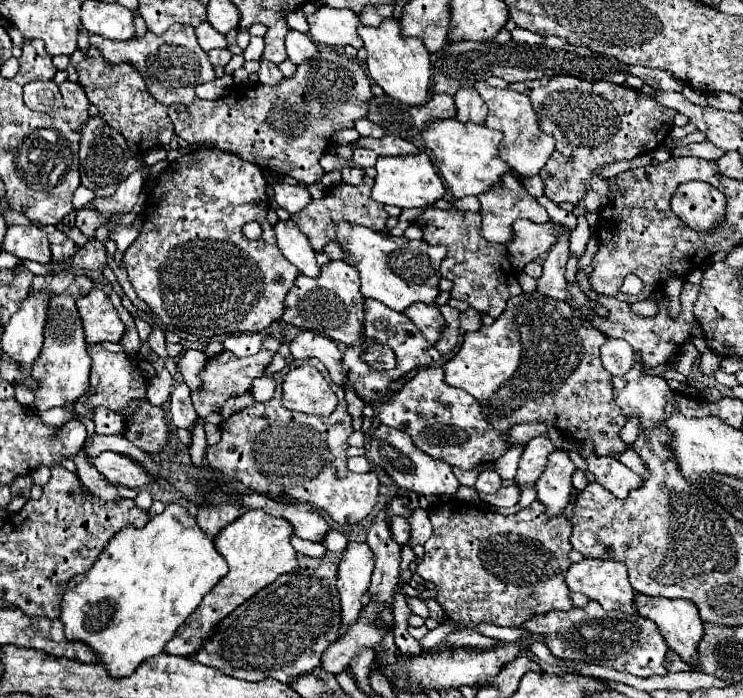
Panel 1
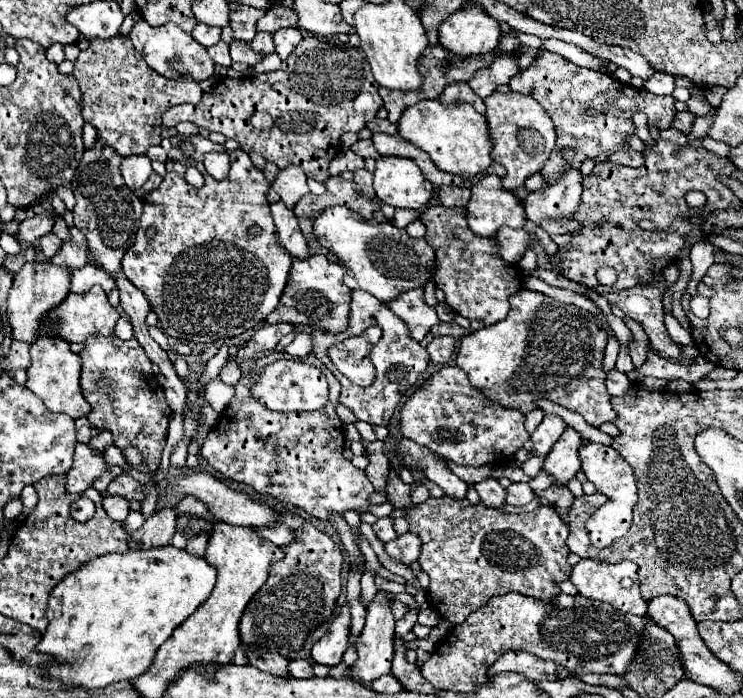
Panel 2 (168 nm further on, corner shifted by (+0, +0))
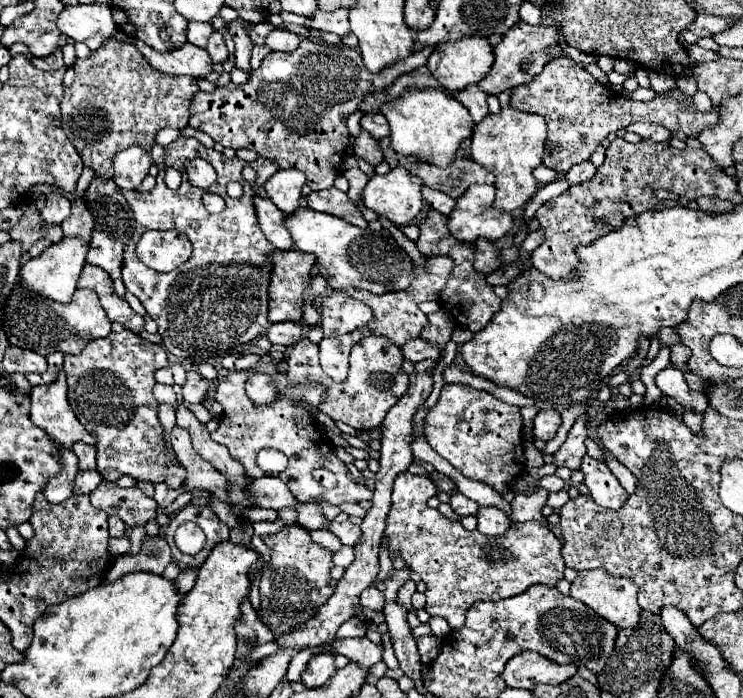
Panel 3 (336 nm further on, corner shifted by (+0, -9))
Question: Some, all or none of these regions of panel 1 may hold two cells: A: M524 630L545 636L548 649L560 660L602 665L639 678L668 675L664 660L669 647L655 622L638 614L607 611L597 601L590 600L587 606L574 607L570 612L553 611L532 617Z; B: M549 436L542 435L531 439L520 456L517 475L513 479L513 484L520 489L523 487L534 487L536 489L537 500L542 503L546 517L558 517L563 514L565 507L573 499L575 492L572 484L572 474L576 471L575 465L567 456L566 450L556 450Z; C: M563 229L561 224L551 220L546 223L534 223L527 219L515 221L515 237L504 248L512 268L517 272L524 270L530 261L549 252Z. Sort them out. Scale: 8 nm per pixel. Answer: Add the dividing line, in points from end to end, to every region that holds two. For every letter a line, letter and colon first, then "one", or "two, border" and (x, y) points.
A: one
B: two, border (555, 449), (548, 456), (547, 462), (534, 486)
C: one

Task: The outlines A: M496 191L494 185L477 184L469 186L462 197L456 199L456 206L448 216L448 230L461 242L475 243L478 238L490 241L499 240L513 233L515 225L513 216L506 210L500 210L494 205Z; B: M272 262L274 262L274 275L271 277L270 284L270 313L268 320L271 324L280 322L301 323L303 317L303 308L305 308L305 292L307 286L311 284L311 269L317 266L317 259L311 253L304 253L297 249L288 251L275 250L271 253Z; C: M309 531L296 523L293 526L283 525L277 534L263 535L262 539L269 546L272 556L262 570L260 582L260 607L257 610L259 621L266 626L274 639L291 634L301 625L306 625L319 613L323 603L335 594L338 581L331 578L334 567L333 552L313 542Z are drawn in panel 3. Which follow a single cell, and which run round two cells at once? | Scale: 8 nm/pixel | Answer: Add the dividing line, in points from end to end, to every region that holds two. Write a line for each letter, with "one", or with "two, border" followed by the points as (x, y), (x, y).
A: one
B: one
C: one

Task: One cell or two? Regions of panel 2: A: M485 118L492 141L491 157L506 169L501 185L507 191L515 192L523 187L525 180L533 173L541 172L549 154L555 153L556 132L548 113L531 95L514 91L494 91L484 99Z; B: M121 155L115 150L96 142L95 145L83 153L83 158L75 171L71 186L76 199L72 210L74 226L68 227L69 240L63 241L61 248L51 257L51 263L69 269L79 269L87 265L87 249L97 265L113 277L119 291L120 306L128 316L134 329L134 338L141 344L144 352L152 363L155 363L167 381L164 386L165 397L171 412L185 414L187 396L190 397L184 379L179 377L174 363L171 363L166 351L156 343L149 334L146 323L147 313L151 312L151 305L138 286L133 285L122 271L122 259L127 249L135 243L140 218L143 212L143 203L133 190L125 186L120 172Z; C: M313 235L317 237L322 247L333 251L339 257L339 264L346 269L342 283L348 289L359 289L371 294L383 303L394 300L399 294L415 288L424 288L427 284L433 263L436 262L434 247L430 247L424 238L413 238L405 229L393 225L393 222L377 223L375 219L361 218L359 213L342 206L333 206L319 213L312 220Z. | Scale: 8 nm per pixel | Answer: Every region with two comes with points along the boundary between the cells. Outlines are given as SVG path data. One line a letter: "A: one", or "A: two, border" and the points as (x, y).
A: one
B: two, border (73, 226), (82, 233), (87, 241), (88, 248)
C: one

